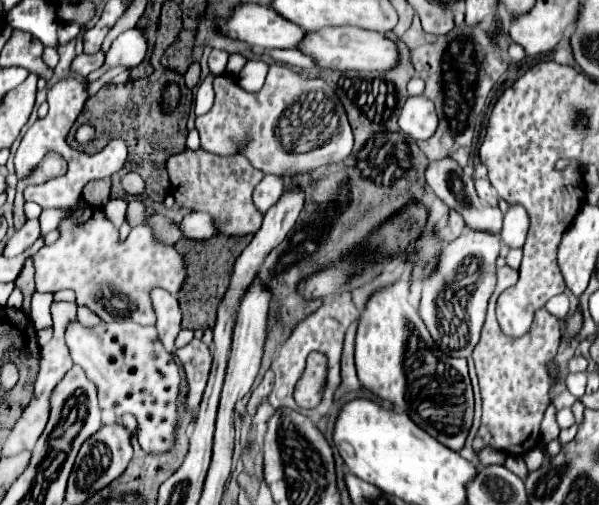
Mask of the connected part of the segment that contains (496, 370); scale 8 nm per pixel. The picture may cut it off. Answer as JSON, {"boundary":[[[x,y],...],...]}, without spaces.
{"boundary":[[[508,265],[498,269],[498,285],[488,303],[488,315],[482,327],[480,343],[474,349],[474,363],[480,379],[482,409],[484,409],[480,429],[474,437],[474,449],[490,445],[508,455],[526,455],[526,451],[536,447],[540,441],[540,421],[546,407],[550,405],[552,377],[548,371],[548,361],[554,359],[556,349],[560,345],[560,321],[542,307],[536,309],[532,327],[522,337],[512,339],[502,333],[496,321],[494,305],[496,297],[504,289],[514,285],[514,273],[518,271],[510,269]]]}

